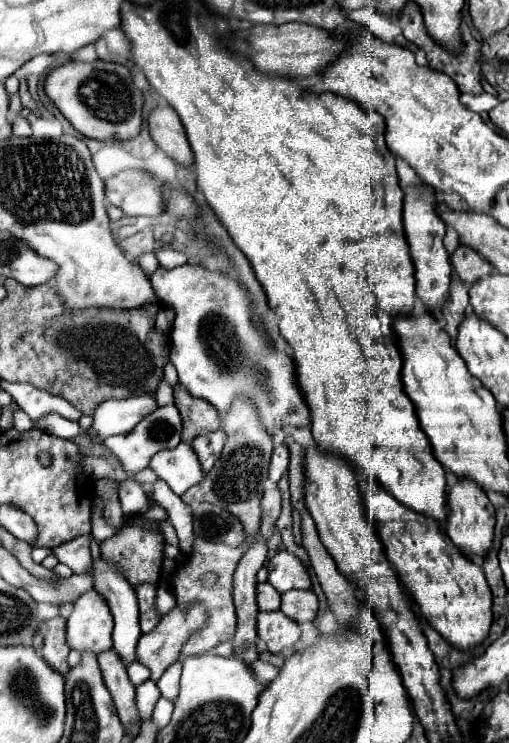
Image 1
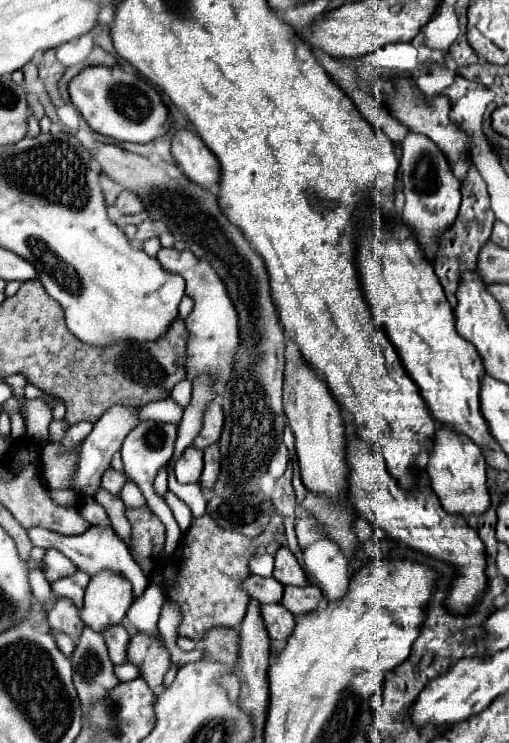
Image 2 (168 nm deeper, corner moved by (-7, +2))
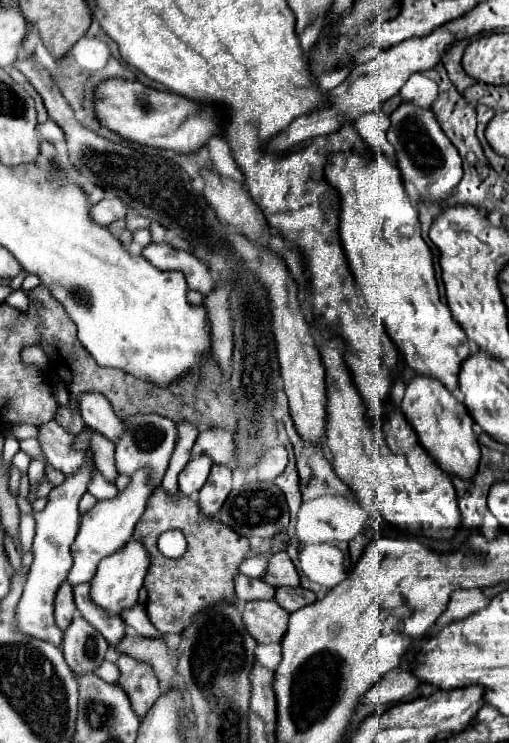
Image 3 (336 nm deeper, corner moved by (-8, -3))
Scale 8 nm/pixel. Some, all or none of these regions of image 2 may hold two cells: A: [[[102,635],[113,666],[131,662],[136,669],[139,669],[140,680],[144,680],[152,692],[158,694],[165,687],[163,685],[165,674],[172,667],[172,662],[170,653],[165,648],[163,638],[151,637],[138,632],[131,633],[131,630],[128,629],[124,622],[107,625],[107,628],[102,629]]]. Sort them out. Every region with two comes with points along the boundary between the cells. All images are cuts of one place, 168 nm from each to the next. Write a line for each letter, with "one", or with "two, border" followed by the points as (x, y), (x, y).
A: two, border (131, 633), (125, 650), (128, 661)

